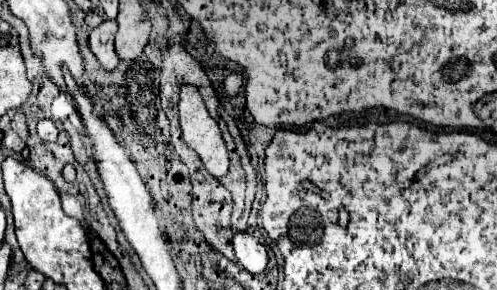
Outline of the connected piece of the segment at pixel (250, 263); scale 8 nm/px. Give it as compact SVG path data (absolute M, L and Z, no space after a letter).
M236 232L234 234L234 252L238 258L238 264L252 272L252 274L260 274L264 272L266 264L268 264L268 252L266 246L260 244L254 236L250 236L248 232Z

